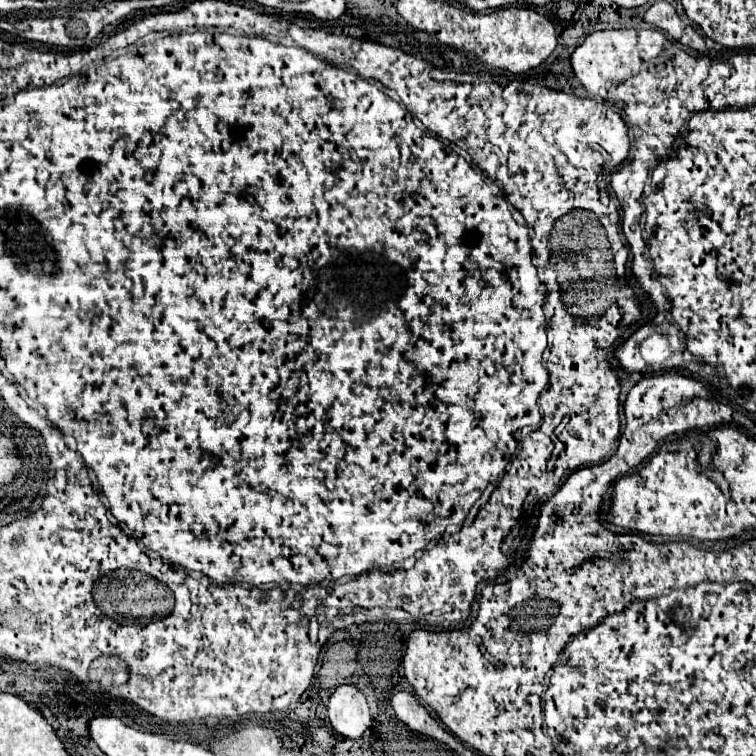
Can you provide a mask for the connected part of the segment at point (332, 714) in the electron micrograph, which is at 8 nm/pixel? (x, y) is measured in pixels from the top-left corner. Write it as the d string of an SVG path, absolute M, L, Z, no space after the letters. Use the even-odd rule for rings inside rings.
M350 683L336 687L336 691L332 693L328 705L328 717L332 729L350 739L362 737L372 725L370 707L364 693Z

